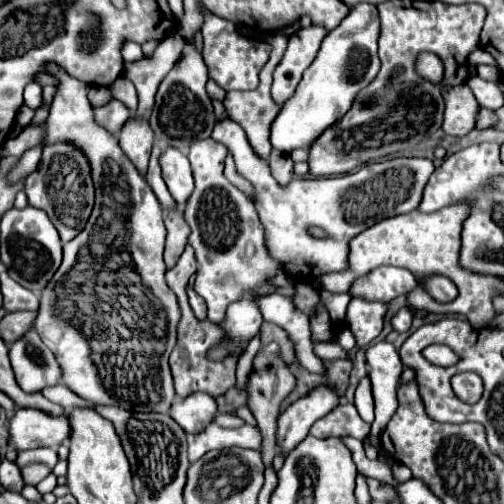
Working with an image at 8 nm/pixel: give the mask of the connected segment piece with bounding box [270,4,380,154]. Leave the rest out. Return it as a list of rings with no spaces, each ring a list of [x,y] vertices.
[[[356,4],[342,24],[328,32],[312,66],[302,76],[298,90],[288,98],[272,124],[270,142],[276,150],[292,154],[296,148],[310,148],[322,130],[336,124],[354,104],[358,92],[370,84],[378,70],[378,10],[374,4]]]

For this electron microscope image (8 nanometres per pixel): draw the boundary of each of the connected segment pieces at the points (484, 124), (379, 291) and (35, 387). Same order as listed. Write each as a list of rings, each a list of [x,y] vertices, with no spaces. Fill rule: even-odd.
[[[480,107],[476,121],[476,130],[486,130],[492,128],[497,122],[495,113],[485,107]]]
[[[392,268],[392,270],[374,270],[364,278],[358,278],[350,294],[364,296],[368,300],[384,300],[390,302],[400,294],[408,294],[418,286],[414,274],[406,268]]]
[[[30,330],[10,346],[10,364],[24,392],[42,392],[46,386],[60,384],[62,368],[36,330]]]

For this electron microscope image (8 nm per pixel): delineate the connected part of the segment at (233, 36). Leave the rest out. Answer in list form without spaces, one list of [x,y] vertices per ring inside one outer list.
[[[214,14],[206,16],[202,26],[203,50],[202,55],[210,78],[228,90],[254,90],[258,86],[258,74],[262,66],[270,58],[270,44],[264,40],[252,40],[236,32],[234,22],[218,18]]]

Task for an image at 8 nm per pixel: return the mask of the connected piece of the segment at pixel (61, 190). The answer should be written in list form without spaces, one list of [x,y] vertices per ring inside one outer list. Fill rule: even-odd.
[[[72,144],[46,146],[42,150],[38,168],[24,180],[24,192],[28,196],[28,204],[34,208],[42,208],[52,218],[52,224],[56,226],[62,242],[68,242],[82,230],[94,206],[94,186],[88,160]]]

